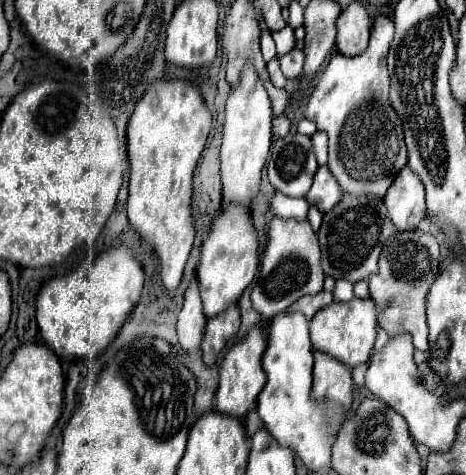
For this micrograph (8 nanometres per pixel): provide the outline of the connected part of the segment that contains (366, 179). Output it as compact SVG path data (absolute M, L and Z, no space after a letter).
M376 16L369 47L357 57L335 53L303 105L303 115L315 121L319 131L327 131L329 169L339 187L349 195L383 197L395 175L407 165L407 147L403 141L401 121L387 99L387 53L394 32L392 17Z

